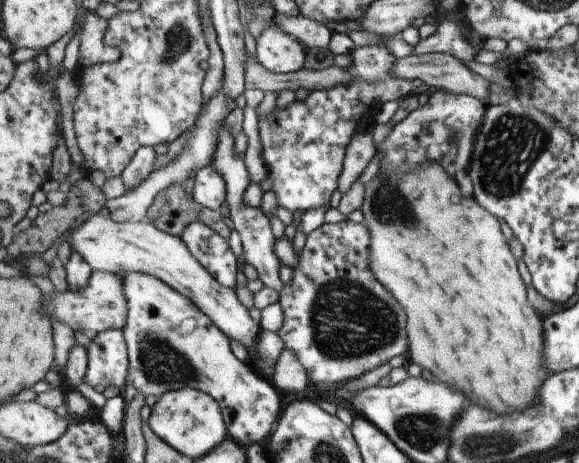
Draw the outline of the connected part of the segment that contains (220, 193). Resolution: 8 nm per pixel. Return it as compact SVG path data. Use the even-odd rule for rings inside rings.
M205 166L194 177L192 196L204 207L220 210L227 199L227 187L223 175L213 166Z

